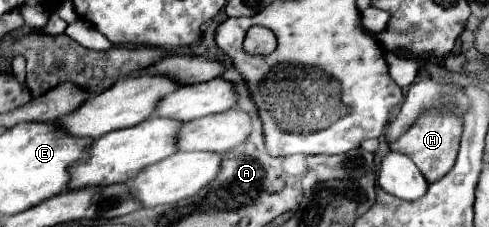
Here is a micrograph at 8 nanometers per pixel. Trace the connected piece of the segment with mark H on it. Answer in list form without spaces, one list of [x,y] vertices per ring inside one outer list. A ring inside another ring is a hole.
[[[428,111],[428,113],[422,113],[420,119],[396,143],[390,145],[390,149],[408,155],[416,163],[416,167],[422,171],[426,181],[434,183],[454,167],[458,147],[460,147],[460,137],[462,137],[460,117],[448,111]]]

